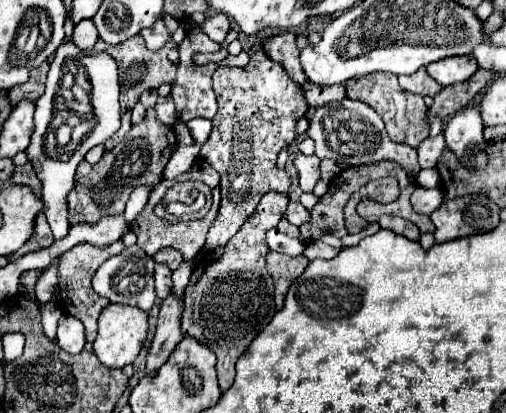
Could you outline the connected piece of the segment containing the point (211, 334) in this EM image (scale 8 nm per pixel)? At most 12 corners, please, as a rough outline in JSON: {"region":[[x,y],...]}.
{"region":[[266,193],[246,225],[194,269],[184,299],[218,383],[276,313],[266,231],[288,207]]}

